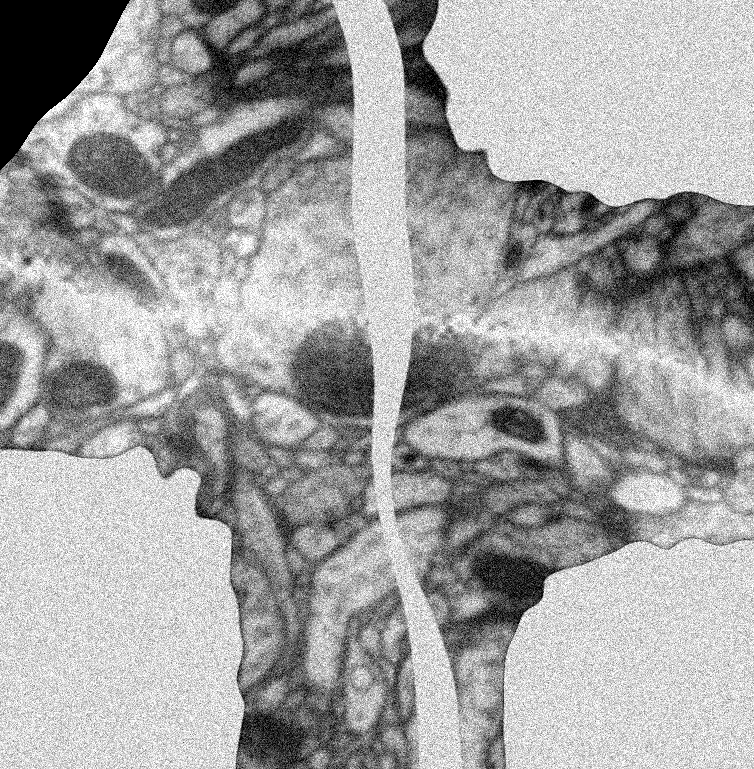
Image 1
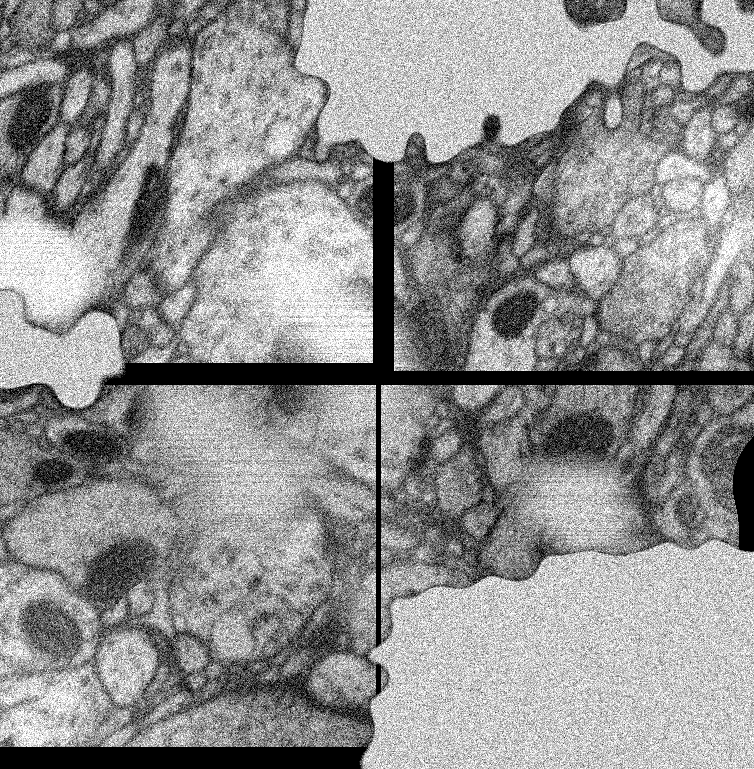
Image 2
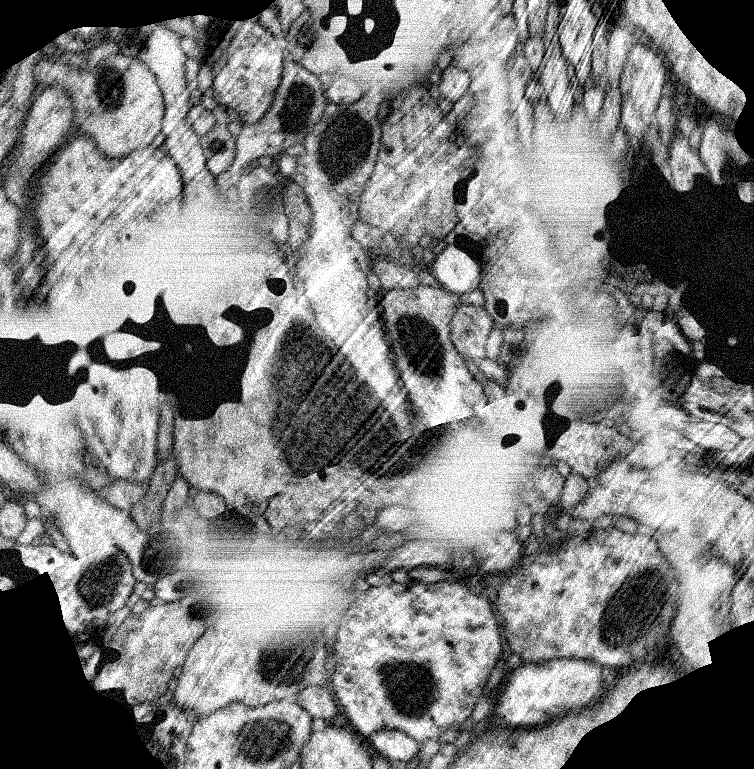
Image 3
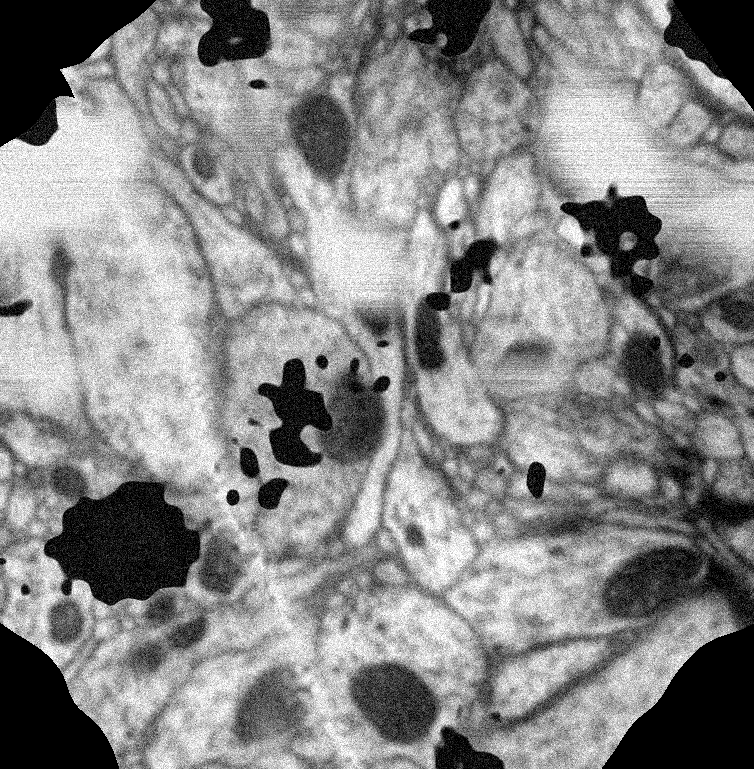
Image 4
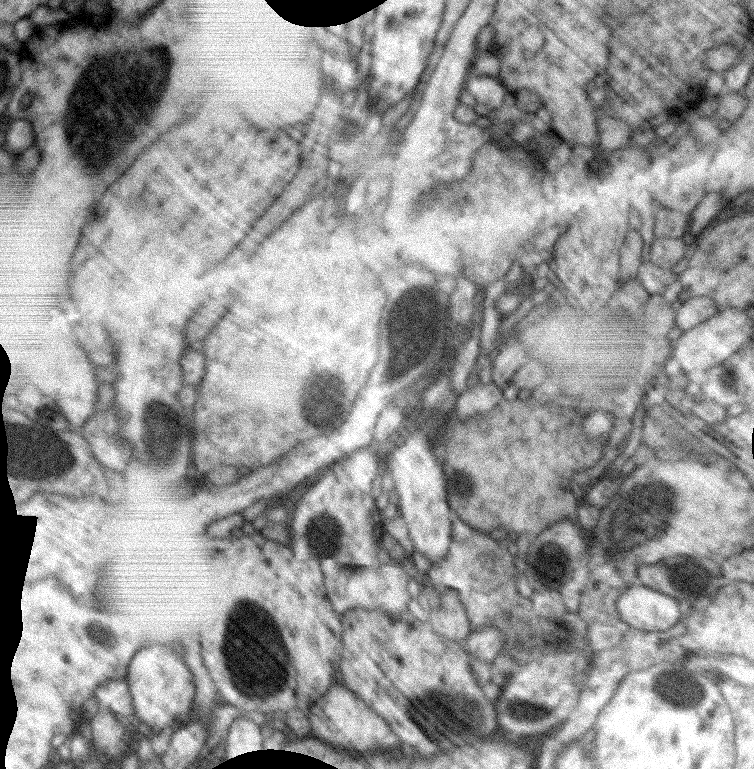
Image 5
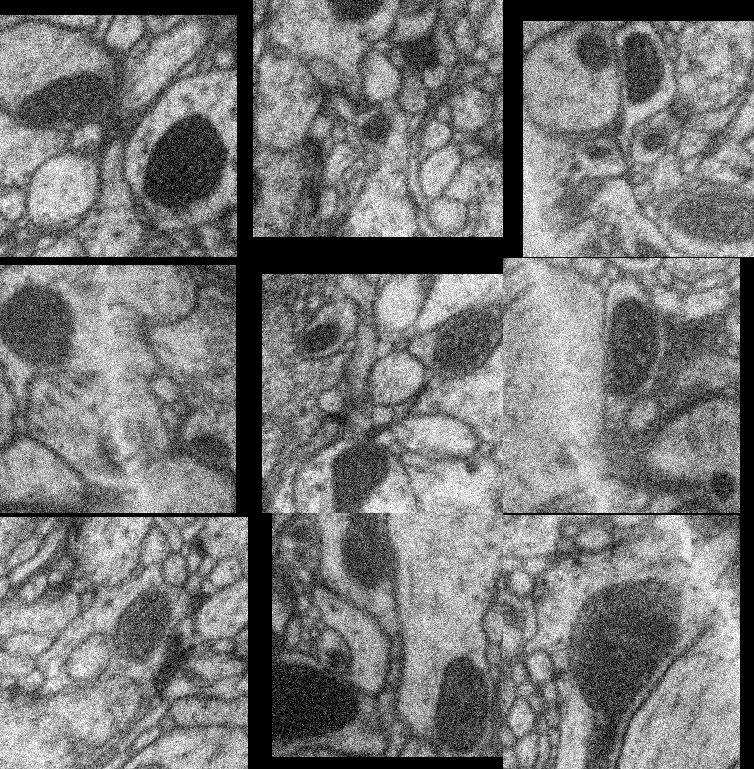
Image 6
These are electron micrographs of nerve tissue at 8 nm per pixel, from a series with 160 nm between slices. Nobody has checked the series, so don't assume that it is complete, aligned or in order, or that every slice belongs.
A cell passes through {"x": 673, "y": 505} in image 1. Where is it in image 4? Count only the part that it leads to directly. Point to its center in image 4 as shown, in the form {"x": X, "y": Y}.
{"x": 450, "y": 210}

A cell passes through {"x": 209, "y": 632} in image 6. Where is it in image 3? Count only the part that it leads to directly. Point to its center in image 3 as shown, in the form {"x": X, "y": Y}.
{"x": 641, "y": 79}

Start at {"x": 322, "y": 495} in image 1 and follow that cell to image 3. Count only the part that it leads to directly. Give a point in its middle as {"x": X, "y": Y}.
{"x": 550, "y": 484}

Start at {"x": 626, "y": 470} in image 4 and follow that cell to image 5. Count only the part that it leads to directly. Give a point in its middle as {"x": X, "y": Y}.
{"x": 486, "y": 643}

